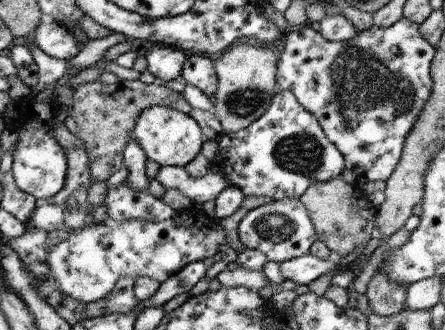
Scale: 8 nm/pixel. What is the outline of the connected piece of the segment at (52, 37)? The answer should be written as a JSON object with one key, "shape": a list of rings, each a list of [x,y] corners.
{"shape":[[[44,22],[36,28],[33,44],[48,56],[64,61],[71,60],[81,51],[72,32],[58,22]]]}

